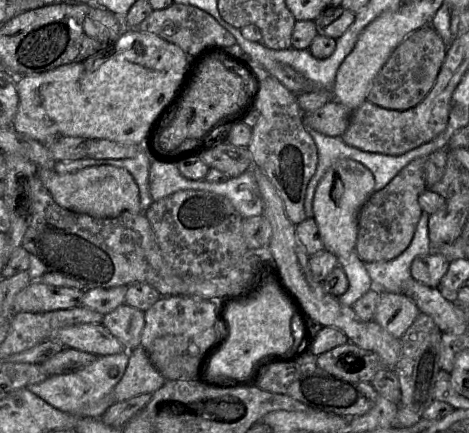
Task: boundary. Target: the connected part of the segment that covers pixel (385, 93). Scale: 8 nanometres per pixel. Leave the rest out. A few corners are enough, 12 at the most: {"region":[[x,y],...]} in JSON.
{"region":[[430,25],[409,34],[366,101],[403,111],[433,88],[447,48]]}

